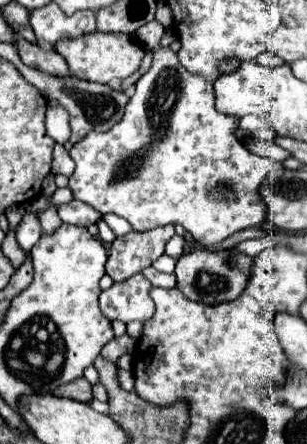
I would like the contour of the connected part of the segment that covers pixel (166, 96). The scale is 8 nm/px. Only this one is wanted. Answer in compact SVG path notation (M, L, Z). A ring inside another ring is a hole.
M155 48L153 66L135 84L135 94L127 102L121 122L107 132L89 132L69 150L75 162L69 188L75 200L93 206L101 214L111 212L125 218L137 232L165 224L181 224L199 244L211 248L231 234L265 220L267 204L263 204L263 196L259 196L259 184L263 184L269 174L283 170L283 164L251 154L245 144L233 136L235 128L235 116L225 116L215 110L213 82L187 72L169 48ZM219 182L233 186L235 200L217 202L209 196Z

